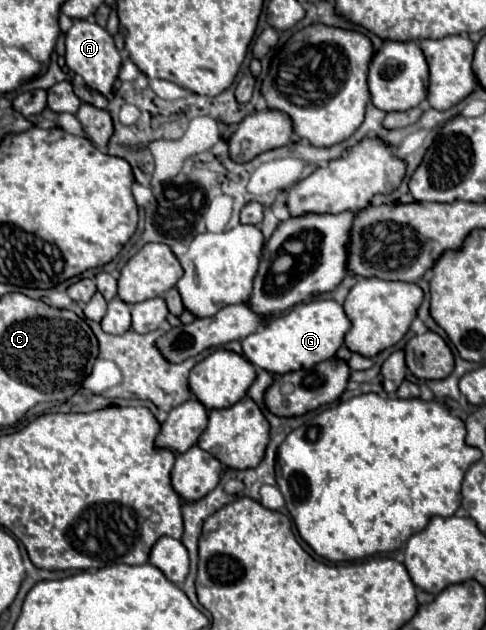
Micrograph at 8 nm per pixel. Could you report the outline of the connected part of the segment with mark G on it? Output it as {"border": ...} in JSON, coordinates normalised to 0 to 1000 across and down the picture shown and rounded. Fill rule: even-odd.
{"border":[[[646,476],[617,483],[584,502],[564,505],[543,524],[523,527],[498,540],[498,562],[531,584],[556,594],[588,594],[621,584],[642,584],[663,571],[691,565],[720,524],[720,508],[691,476]]]}

